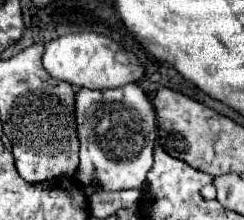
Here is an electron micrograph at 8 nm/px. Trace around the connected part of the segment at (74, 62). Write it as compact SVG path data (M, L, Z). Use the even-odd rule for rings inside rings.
M79 32L79 34L65 34L45 44L43 52L43 68L51 78L69 82L77 88L119 88L129 82L137 82L143 76L143 66L139 62L119 62L117 60L117 44L101 34L95 32Z

